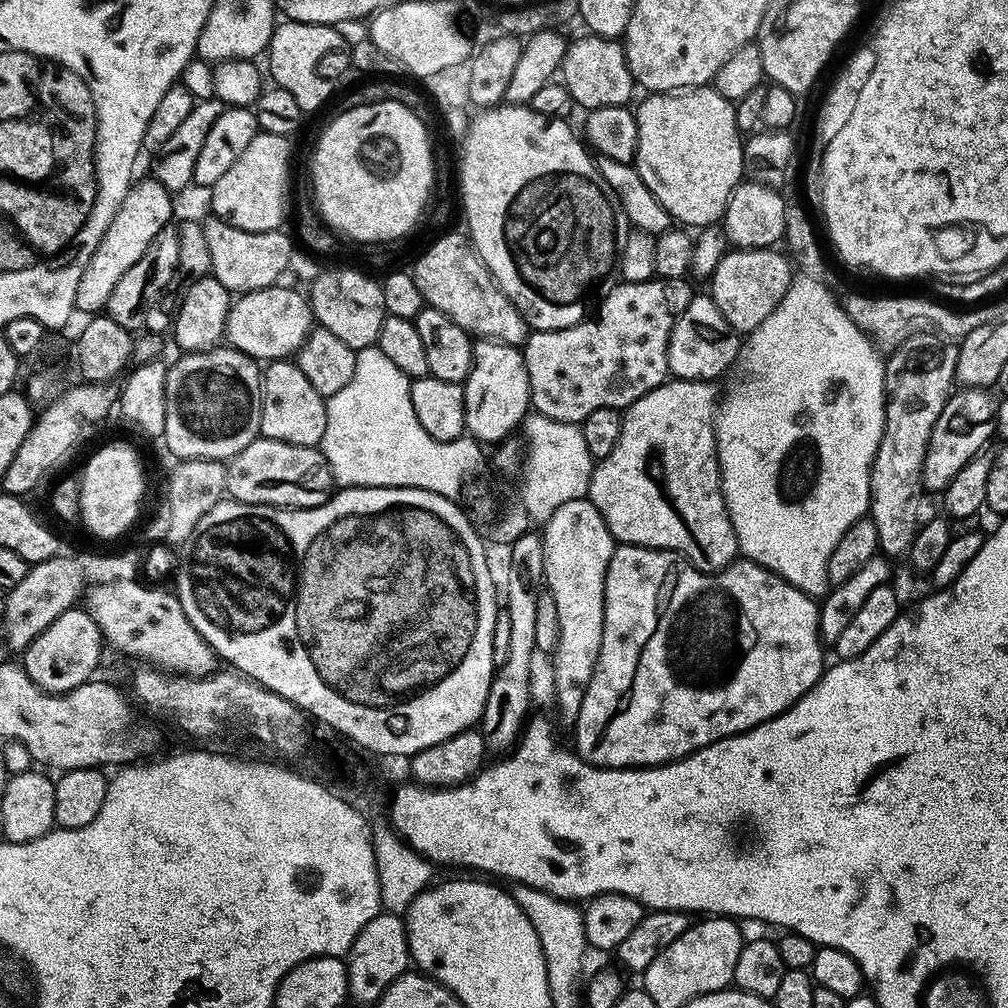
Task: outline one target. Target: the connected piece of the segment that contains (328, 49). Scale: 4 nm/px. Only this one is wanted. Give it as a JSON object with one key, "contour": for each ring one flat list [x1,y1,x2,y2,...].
{"contour":[[297,20,277,23,272,31,272,41,266,53,267,75,272,75,271,83,275,87,290,90,306,114,318,111,331,98,340,75,349,71,350,44,344,41,340,31,339,27,330,24,303,24]]}

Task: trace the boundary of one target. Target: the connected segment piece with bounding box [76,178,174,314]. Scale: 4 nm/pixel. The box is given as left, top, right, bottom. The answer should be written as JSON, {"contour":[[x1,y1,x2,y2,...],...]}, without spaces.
{"contour":[[155,178,149,180,137,179,129,188,126,198,122,198,120,208,114,214,98,250,90,258,86,270,82,270,82,279,78,282,78,294,76,295,76,312,88,312,87,314,100,314,108,307,110,293,114,291,114,285,120,281,122,274,146,254,150,242,173,219,172,217,173,193,168,191,162,182]]}

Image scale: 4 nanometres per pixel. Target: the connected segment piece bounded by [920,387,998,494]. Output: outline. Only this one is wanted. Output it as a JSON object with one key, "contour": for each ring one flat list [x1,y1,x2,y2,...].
{"contour":[[965,388,953,391,949,396,934,430,930,430,930,442,926,446,926,458,922,462,920,483,936,494,943,493,946,486,958,475,958,470,966,466,979,452,989,447,988,439,996,436,997,397,986,388]]}

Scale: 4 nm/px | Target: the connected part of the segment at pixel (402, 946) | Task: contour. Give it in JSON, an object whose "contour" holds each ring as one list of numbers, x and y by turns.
{"contour":[[381,910,354,938,346,955,346,963,349,997,360,1004,375,1005,380,995,410,968,408,935,403,919,399,915]]}

